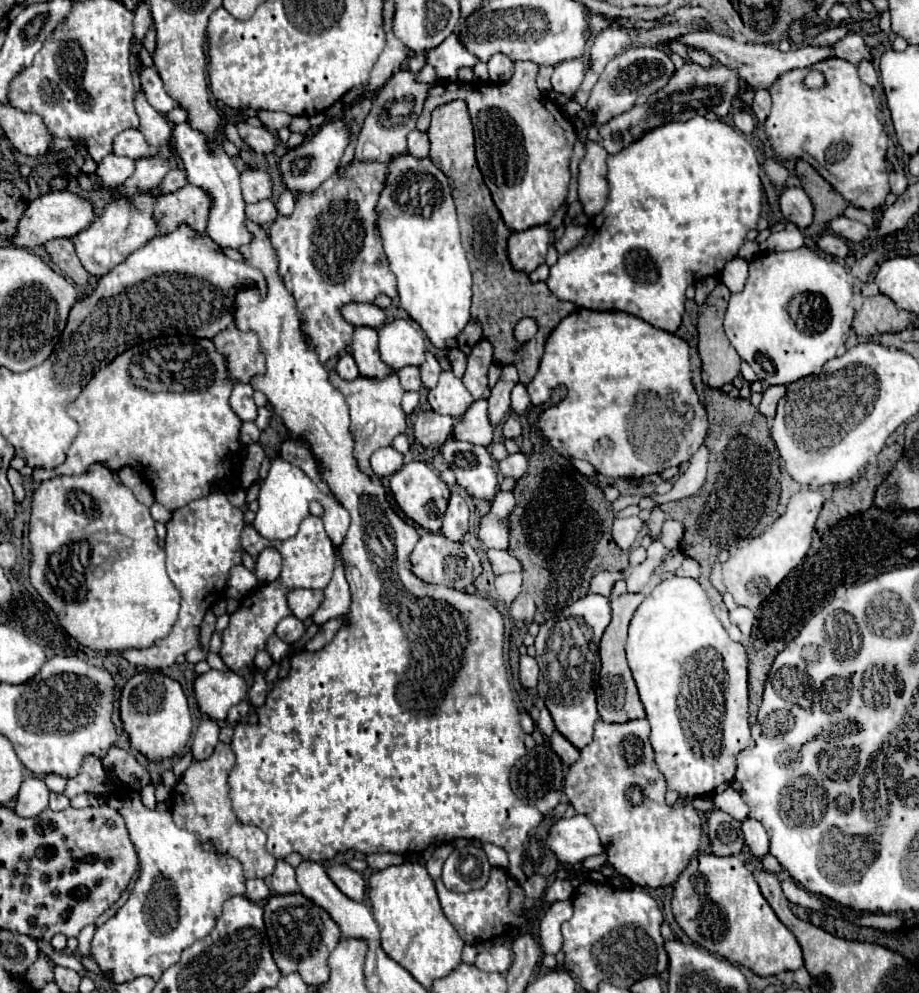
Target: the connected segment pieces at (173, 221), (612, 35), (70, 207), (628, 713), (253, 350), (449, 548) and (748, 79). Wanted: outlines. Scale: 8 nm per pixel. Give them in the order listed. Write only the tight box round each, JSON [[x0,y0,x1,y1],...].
[[154,184,210,234],[574,28,632,106],[14,190,96,248],[596,594,644,724],[214,326,264,382],[410,532,482,590],[676,30,830,90]]

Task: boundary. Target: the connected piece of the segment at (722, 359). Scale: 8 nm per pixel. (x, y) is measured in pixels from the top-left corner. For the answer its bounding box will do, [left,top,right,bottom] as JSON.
[698,284,740,388]

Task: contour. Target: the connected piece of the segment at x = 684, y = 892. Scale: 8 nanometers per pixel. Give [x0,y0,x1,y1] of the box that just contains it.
[672,852,804,976]

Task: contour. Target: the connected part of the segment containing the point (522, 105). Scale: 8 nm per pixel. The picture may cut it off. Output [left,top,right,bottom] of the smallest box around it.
[416,62,576,232]

